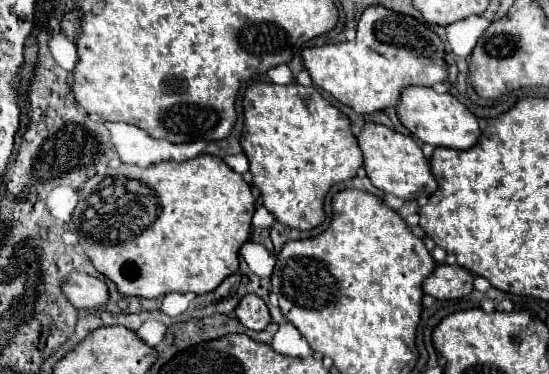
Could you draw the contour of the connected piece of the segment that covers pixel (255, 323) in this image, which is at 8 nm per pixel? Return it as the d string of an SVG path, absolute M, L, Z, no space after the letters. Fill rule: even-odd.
M245 295L235 309L239 321L251 331L263 331L271 323L269 309L259 295Z

